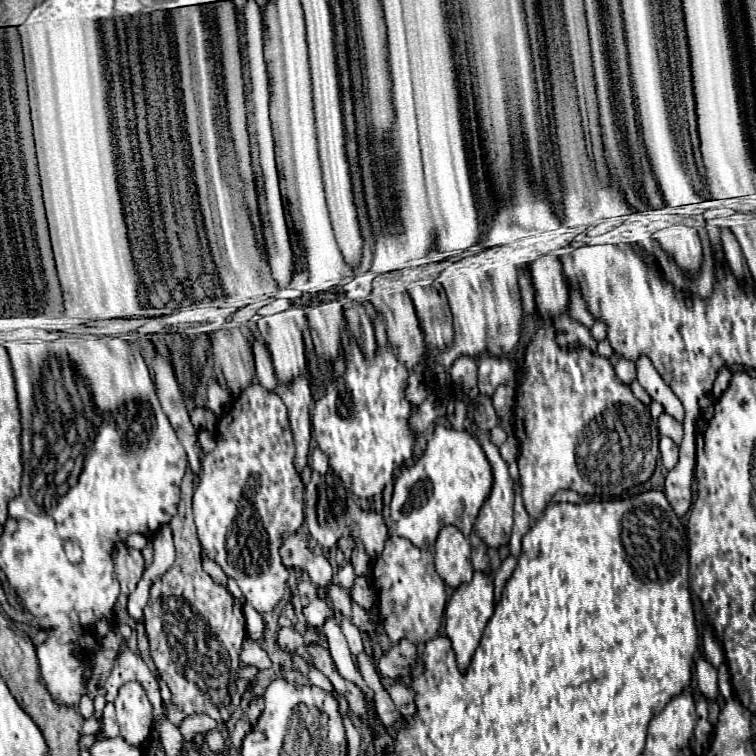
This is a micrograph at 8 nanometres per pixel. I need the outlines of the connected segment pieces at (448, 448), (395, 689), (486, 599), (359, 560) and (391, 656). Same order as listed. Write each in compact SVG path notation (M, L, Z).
M438 424L434 428L432 438L426 444L424 454L416 460L416 464L412 464L410 468L404 468L394 482L390 516L386 518L388 532L390 532L390 536L408 538L418 548L432 548L440 528L444 528L448 524L460 528L460 532L464 536L468 536L472 532L474 520L476 520L482 504L486 502L490 490L492 490L492 468L490 468L490 462L482 450L480 442L468 430L458 432L454 428L446 428L446 426Z
M394 682L392 686L388 686L388 694L392 696L392 700L398 706L398 712L400 712L400 716L404 720L414 716L414 712L416 712L416 708L414 708L414 692L410 688L406 688L400 682Z
M474 572L474 578L470 584L460 584L448 606L446 606L446 624L444 624L444 634L450 638L452 642L452 650L456 654L456 662L458 662L458 670L466 672L472 660L474 650L478 648L478 642L482 638L482 632L486 628L486 622L490 620L494 612L494 584L492 578L488 574L482 572Z
M358 548L358 550L354 550L352 552L352 566L354 566L354 572L356 572L356 576L370 576L372 574L372 562L370 562L370 556L362 550L362 548Z
M408 640L398 642L394 646L390 646L382 658L378 660L378 672L384 678L392 678L392 680L400 680L404 676L410 676L412 666L418 660L418 650L414 644L410 644Z

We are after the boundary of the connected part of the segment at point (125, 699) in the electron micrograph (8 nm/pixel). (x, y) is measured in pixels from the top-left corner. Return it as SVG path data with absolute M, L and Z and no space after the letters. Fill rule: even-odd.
M126 682L120 688L114 706L120 734L126 738L128 744L142 746L152 730L152 704L142 684Z

